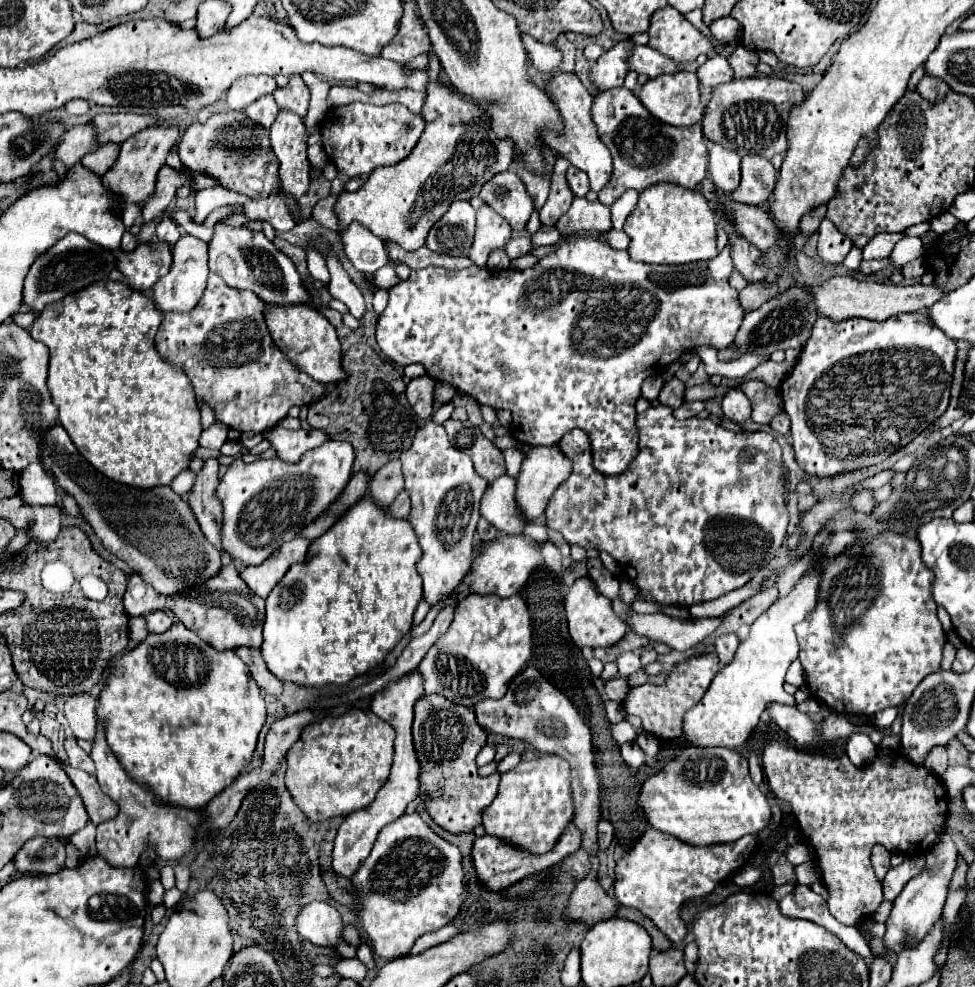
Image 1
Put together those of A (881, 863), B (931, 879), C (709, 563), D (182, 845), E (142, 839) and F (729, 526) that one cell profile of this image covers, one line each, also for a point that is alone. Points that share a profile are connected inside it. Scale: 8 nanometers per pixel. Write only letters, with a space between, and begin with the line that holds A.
A
B
C F
D E

